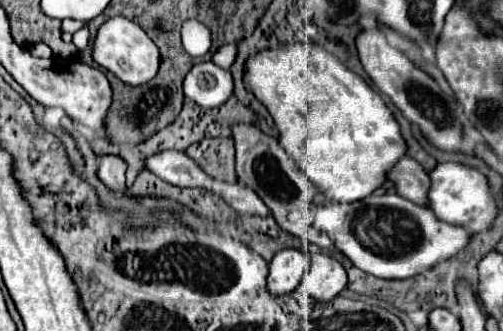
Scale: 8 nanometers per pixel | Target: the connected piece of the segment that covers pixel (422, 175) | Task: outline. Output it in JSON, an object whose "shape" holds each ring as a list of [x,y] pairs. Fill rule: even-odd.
{"shape":[[[403,156],[403,160],[399,160],[399,164],[395,168],[391,168],[389,180],[395,182],[397,192],[403,198],[407,198],[407,200],[411,200],[419,206],[429,208],[431,178],[417,160],[413,160],[409,156]]]}

